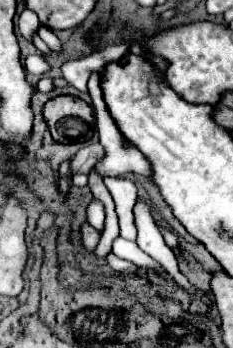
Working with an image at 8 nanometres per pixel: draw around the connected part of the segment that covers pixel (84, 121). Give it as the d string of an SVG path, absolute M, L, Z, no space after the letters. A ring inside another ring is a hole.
M59 96L49 100L43 108L43 116L51 136L61 144L87 142L93 138L95 110L81 98Z

